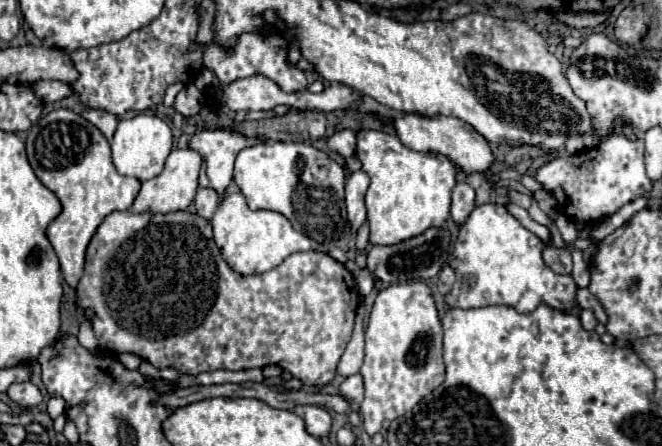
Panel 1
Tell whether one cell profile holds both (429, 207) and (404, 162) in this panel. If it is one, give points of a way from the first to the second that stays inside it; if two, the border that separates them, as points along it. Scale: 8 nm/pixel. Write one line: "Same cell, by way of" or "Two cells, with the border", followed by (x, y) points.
Same cell, by way of (429, 206)

